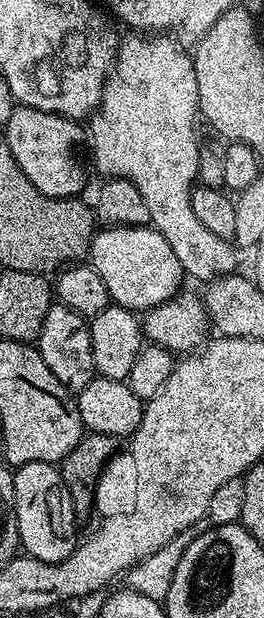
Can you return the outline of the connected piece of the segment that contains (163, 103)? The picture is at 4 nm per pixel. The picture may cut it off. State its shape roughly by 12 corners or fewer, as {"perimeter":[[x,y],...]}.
{"perimeter":[[124,35],[89,120],[100,177],[128,180],[188,277],[234,273],[201,226],[195,61]]}

